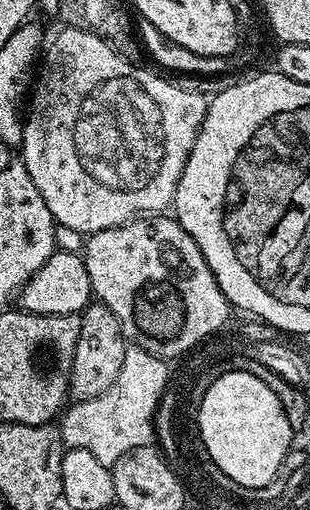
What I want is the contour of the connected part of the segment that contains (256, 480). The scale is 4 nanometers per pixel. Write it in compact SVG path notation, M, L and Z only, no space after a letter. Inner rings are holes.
M251 369L246 371L230 371L220 375L212 384L206 387L204 399L200 405L200 441L206 452L222 472L228 471L231 479L247 487L262 488L270 485L283 464L292 446L290 421L286 418L278 396L260 378L259 373Z

